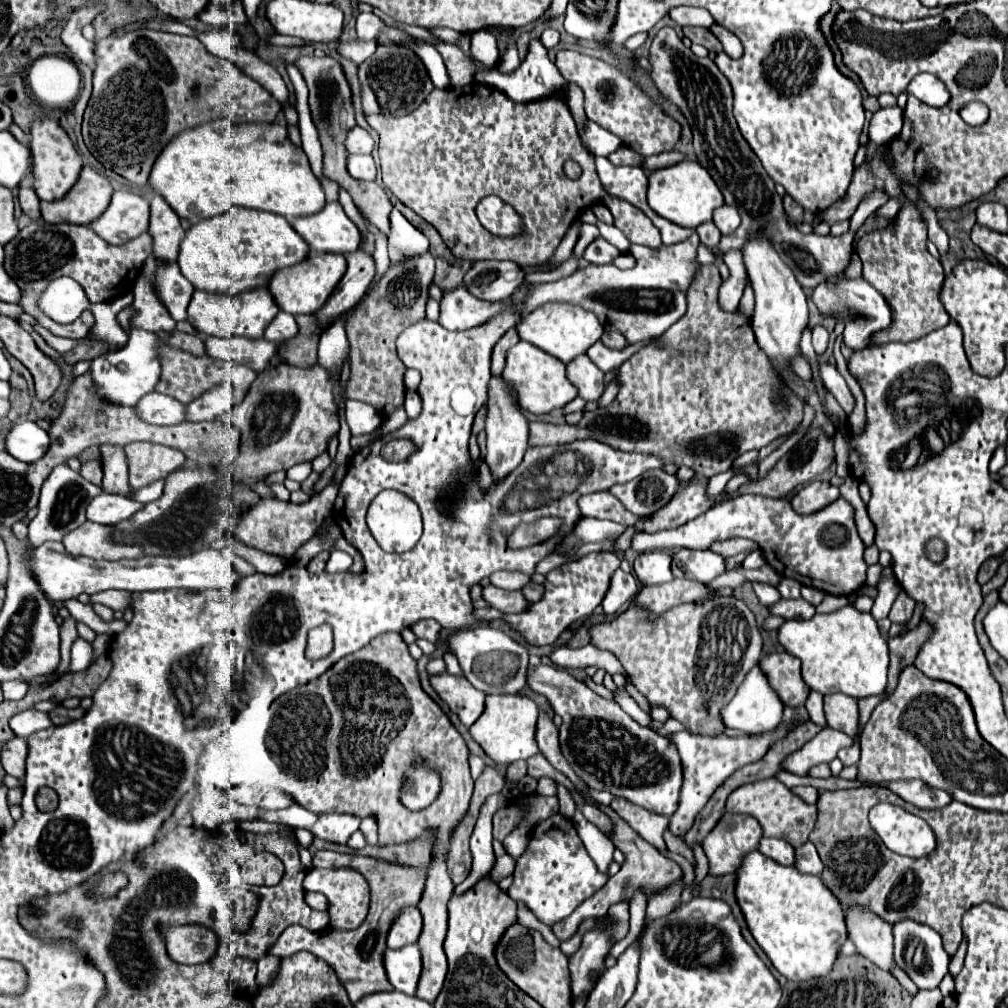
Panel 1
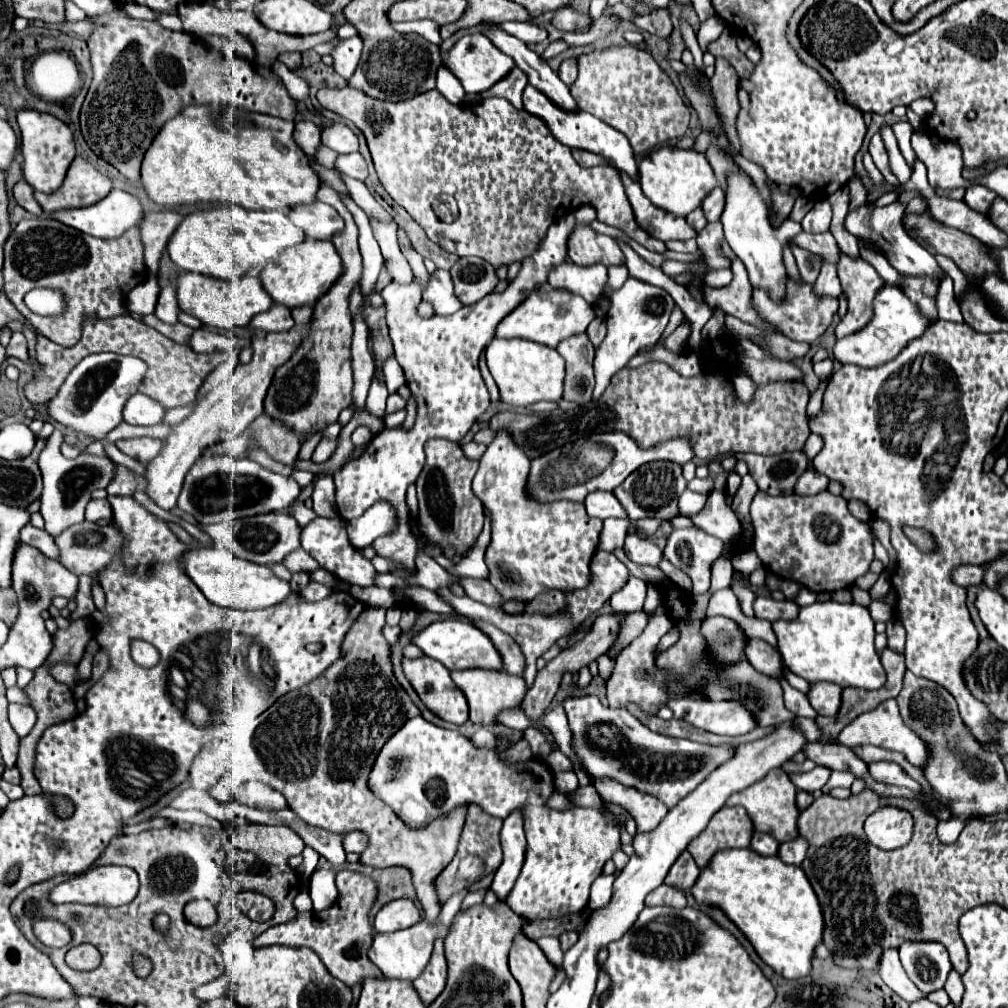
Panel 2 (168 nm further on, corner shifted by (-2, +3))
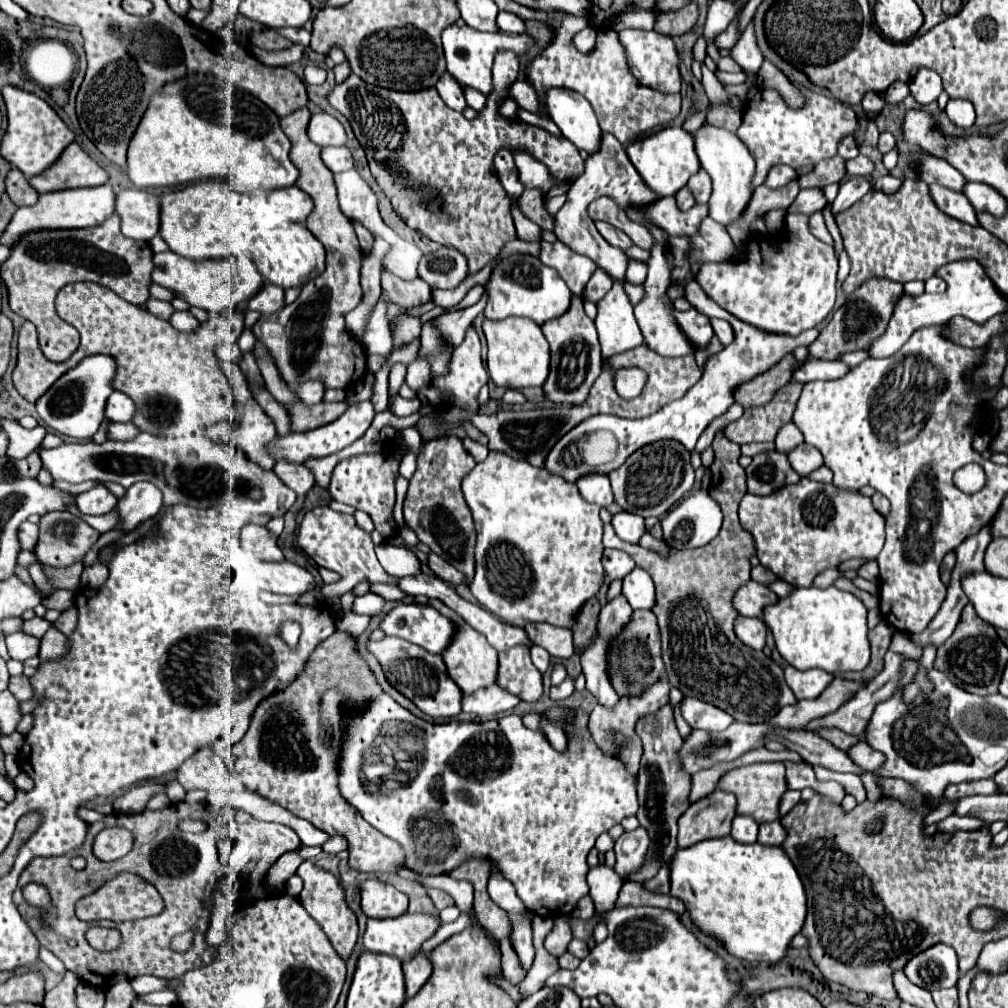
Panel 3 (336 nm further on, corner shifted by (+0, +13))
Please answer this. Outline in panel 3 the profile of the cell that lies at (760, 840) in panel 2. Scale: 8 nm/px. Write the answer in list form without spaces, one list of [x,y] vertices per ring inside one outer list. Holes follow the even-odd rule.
[[[736,815],[730,835],[740,843],[756,843],[758,841],[758,823],[754,823],[754,819],[750,819],[750,817]]]

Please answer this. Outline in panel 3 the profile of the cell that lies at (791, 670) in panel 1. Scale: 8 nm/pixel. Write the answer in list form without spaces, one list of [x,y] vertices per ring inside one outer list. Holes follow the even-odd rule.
[[[740,617],[736,619],[736,637],[748,645],[754,647],[756,651],[762,651],[766,645],[766,625],[762,619],[752,619],[752,617]]]

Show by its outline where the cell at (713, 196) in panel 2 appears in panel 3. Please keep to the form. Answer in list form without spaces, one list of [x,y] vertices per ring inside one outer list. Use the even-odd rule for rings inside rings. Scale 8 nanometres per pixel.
[[[700,169],[694,177],[690,177],[690,181],[688,181],[688,189],[692,191],[696,203],[708,203],[710,195],[712,195],[710,175],[706,175],[706,171]]]

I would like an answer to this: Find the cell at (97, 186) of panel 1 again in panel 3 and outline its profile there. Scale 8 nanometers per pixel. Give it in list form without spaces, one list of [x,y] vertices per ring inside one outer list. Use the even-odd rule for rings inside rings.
[[[70,143],[60,159],[44,171],[44,175],[30,179],[30,185],[38,193],[50,193],[60,189],[104,185],[106,181],[108,173],[96,161],[92,161],[78,143]]]

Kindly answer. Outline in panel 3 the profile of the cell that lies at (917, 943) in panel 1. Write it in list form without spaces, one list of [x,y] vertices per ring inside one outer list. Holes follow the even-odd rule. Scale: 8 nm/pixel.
[[[936,943],[934,947],[928,947],[926,951],[910,959],[910,963],[906,963],[904,973],[912,983],[924,989],[954,987],[960,975],[956,951],[950,945]]]

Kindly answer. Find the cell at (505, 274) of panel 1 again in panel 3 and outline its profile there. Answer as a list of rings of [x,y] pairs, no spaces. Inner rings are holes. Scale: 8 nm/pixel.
[[[440,247],[434,253],[426,253],[418,273],[420,279],[436,289],[456,289],[470,275],[466,257],[454,247]]]

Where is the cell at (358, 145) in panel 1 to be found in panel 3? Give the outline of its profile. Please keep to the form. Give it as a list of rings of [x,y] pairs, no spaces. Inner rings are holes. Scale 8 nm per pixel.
[[[328,113],[312,115],[308,137],[320,147],[346,145],[346,131],[344,131],[342,123],[336,117],[328,115]]]

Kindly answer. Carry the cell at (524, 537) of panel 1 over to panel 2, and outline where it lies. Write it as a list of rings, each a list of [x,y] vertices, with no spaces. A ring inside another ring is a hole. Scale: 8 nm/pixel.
[[[498,433],[496,439],[492,441],[492,445],[488,445],[484,457],[480,459],[480,469],[472,481],[472,491],[474,495],[480,499],[482,507],[490,513],[490,525],[492,525],[492,535],[490,535],[490,543],[488,543],[488,549],[486,549],[486,565],[488,565],[488,581],[492,583],[492,587],[496,589],[496,593],[500,595],[502,599],[502,605],[506,601],[522,601],[522,603],[530,603],[534,597],[550,591],[550,589],[558,589],[562,593],[570,593],[570,591],[576,591],[576,589],[584,589],[588,583],[590,583],[590,561],[592,561],[592,555],[598,547],[598,537],[600,537],[600,531],[602,531],[602,521],[600,519],[594,519],[594,517],[588,517],[586,509],[582,503],[576,503],[576,501],[552,501],[552,503],[540,503],[540,501],[534,501],[530,495],[528,495],[528,473],[530,473],[530,461],[528,457],[524,457],[522,449],[516,449],[516,445],[512,445],[512,437],[508,437],[508,433]]]

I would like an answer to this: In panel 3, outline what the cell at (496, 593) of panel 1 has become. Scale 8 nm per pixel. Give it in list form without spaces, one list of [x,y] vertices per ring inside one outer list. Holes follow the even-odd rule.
[[[436,553],[428,555],[428,565],[444,581],[450,581],[450,583],[456,583],[456,585],[464,585],[466,583],[466,575],[462,575],[454,565],[450,565],[444,559],[440,559]]]

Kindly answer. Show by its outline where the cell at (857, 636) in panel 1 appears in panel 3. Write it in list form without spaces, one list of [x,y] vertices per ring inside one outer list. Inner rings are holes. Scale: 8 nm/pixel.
[[[834,585],[828,589],[806,587],[806,589],[792,591],[784,599],[778,599],[776,605],[768,605],[764,609],[764,621],[772,629],[776,649],[792,667],[796,667],[800,671],[820,667],[828,673],[848,673],[848,671],[862,671],[870,663],[870,641],[868,641],[866,613],[868,611],[866,611],[864,603],[856,595],[840,591]]]

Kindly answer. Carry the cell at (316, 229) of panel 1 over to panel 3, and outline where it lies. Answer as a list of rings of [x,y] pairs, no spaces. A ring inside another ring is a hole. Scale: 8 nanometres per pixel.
[[[296,185],[270,191],[268,201],[276,205],[290,221],[296,221],[296,223],[306,223],[306,219],[314,211],[314,201],[310,201],[310,195],[306,195]]]

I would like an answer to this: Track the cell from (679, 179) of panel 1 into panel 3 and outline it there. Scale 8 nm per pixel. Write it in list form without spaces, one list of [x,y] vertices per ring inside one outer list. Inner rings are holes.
[[[666,127],[646,139],[638,139],[626,147],[630,161],[636,171],[644,179],[644,183],[658,195],[676,195],[682,187],[686,187],[688,179],[700,171],[698,155],[694,151],[694,137],[686,133],[682,127]]]

